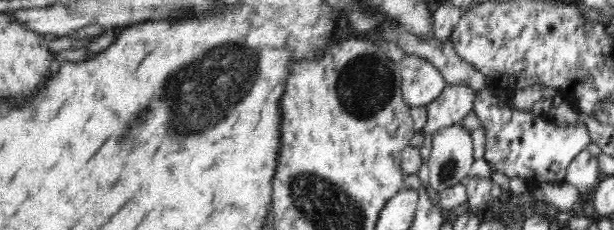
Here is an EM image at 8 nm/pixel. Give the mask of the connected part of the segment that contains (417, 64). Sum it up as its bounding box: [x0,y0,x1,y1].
[399,55,445,107]

